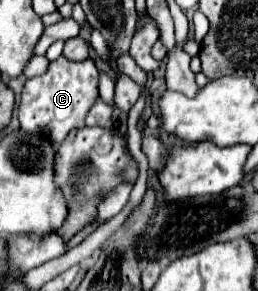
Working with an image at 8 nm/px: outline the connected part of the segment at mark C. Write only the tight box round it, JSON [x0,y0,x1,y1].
[17,56,97,142]

